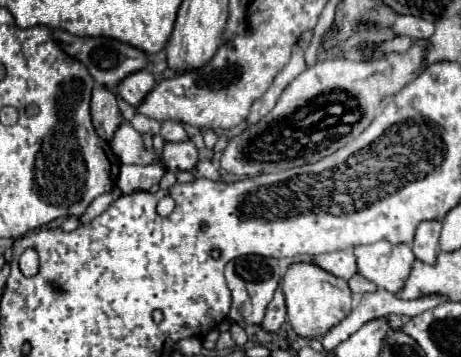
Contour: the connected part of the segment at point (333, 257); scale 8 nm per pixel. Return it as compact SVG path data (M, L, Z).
M334 251L334 253L326 253L326 255L316 255L316 257L310 257L308 261L318 265L324 271L336 275L336 277L346 279L346 281L352 275L358 273L358 269L356 269L356 257L354 257L352 251Z

